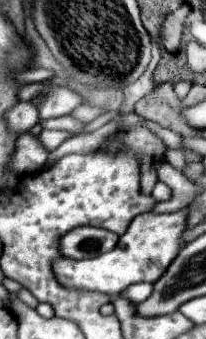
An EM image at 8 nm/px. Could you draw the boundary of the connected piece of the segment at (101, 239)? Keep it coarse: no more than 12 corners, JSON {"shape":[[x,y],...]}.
{"shape":[[77,227],[61,239],[61,253],[87,259],[111,251],[115,233]]}

